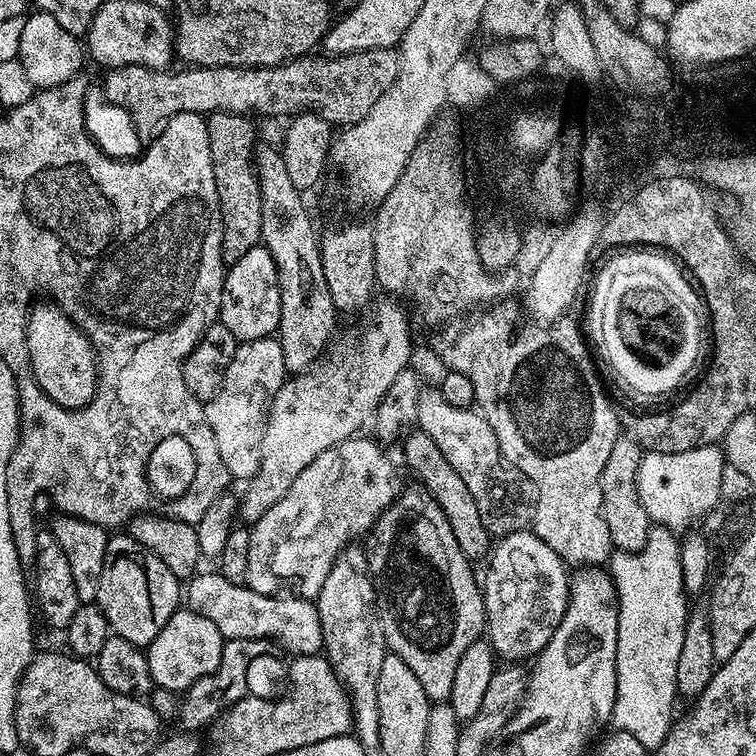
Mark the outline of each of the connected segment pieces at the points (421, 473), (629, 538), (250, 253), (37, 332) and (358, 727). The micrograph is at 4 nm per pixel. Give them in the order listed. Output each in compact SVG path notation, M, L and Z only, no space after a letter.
M412 430L403 437L404 460L412 467L412 472L417 476L419 483L425 492L429 492L442 506L442 514L446 514L446 522L450 522L450 530L454 530L454 538L458 538L458 546L462 546L462 554L473 562L483 561L490 552L490 535L484 528L482 514L479 513L478 505L470 494L469 487L462 482L457 471L446 462L442 452L438 450L437 443L430 438L429 434L421 430Z
M621 438L614 442L610 458L606 458L606 470L602 470L602 514L606 518L606 530L610 530L613 549L621 552L637 552L646 546L650 521L646 506L638 498L638 462L642 449L635 440Z
M262 246L246 250L238 262L227 265L219 323L224 324L238 342L257 340L272 336L279 329L281 314L282 294L278 286L278 270L274 266L274 258L270 258L270 250Z
M38 302L29 309L27 350L32 376L52 401L63 408L76 409L84 408L92 400L99 380L92 343L55 303Z
M350 544L340 552L314 603L322 626L323 655L335 668L337 678L344 683L352 700L354 735L368 753L379 753L378 673L382 670L386 645L384 625L376 607L376 591L368 572L368 554L363 547Z

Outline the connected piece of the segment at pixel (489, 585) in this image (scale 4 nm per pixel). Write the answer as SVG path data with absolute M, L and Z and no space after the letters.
M529 529L501 537L487 557L487 564L488 573L482 576L486 639L501 661L531 661L548 645L566 614L569 569L562 557Z

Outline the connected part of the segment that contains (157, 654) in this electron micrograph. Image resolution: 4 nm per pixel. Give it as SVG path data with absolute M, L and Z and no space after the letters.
M181 606L176 613L158 630L154 642L147 646L148 665L155 687L165 688L171 692L182 694L198 678L206 678L206 674L214 674L218 670L218 662L222 662L222 650L225 638L210 622L210 618L202 618L193 608Z

